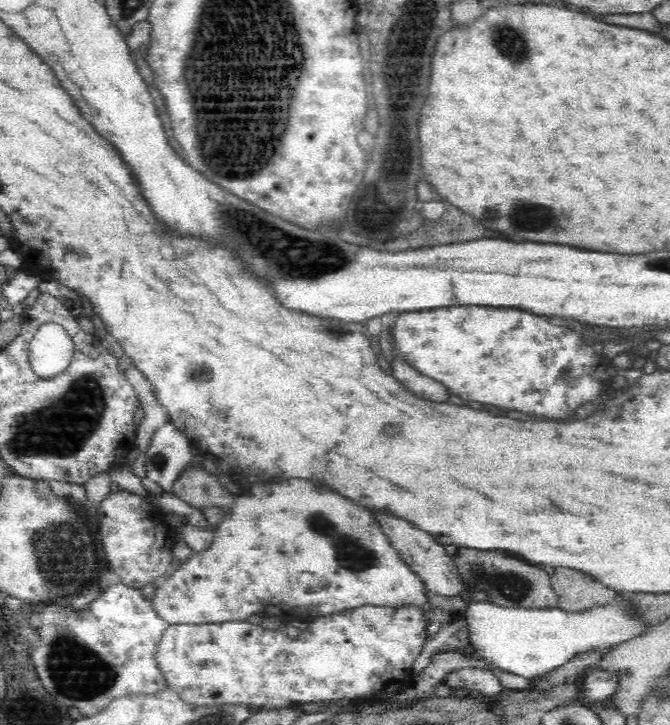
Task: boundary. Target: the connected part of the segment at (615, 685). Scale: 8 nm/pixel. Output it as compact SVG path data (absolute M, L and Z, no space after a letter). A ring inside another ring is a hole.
M595 667L585 678L582 699L588 704L614 696L622 684L619 672Z

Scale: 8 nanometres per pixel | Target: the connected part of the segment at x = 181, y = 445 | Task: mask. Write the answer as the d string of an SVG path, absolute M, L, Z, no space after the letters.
M168 417L154 428L143 452L147 477L167 493L173 490L174 482L190 466L193 458L188 439L176 430L175 424Z

